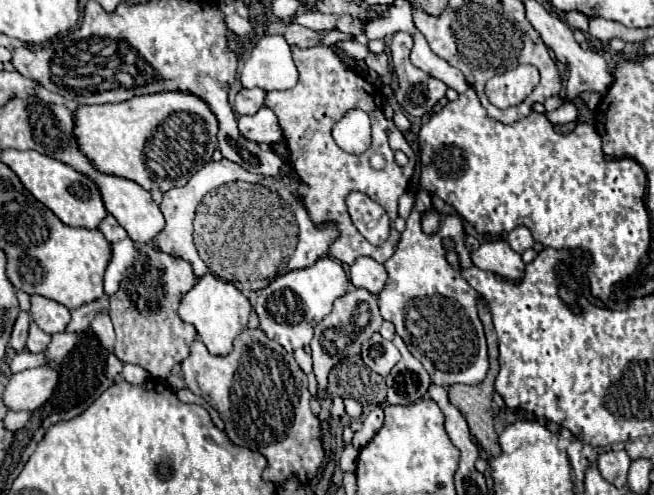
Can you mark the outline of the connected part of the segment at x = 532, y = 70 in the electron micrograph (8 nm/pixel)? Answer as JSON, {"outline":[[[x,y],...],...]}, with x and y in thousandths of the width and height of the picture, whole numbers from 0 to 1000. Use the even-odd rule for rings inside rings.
{"outline":[[[797,129],[763,154],[754,154],[742,174],[742,190],[748,206],[763,218],[794,214],[815,186],[821,170],[824,170],[824,141],[812,129]]]}

